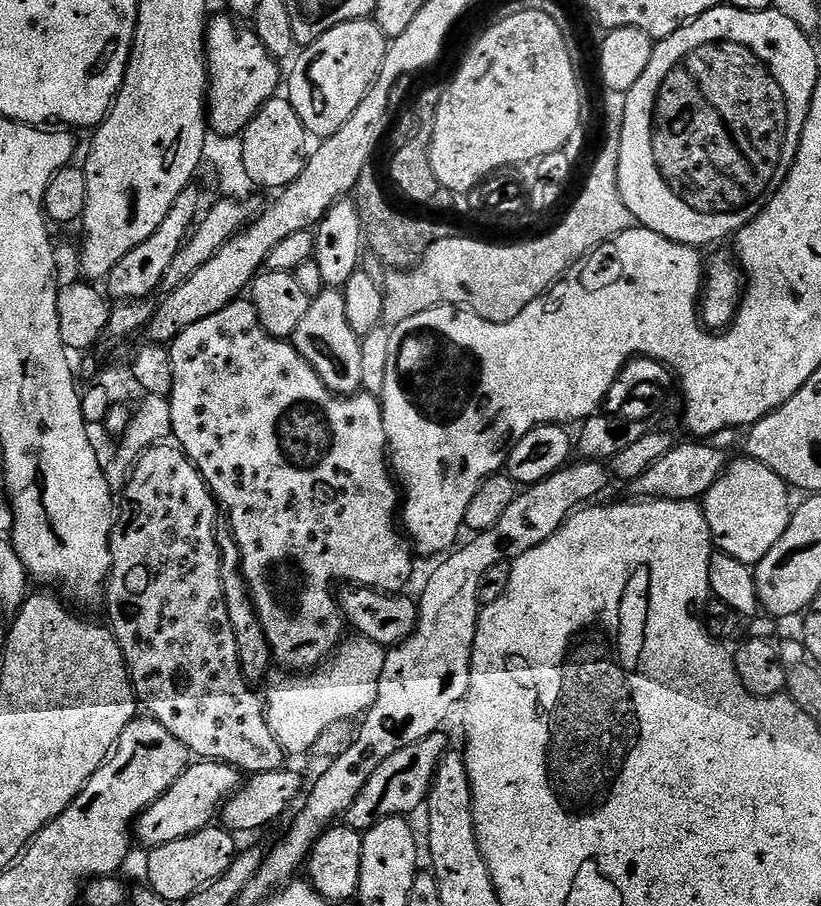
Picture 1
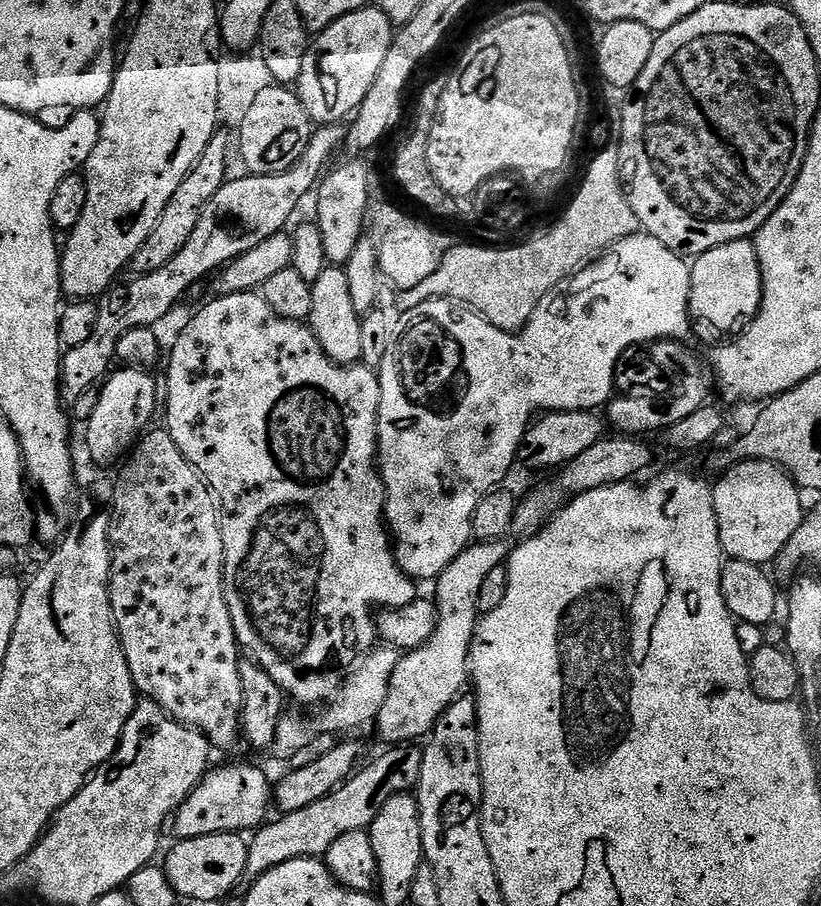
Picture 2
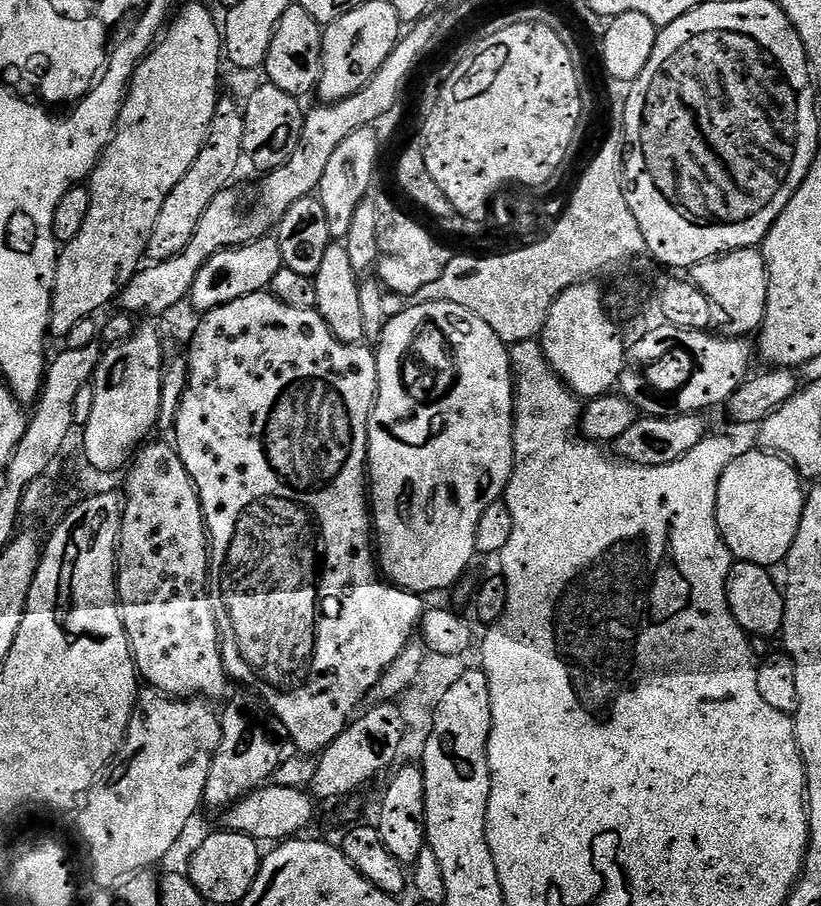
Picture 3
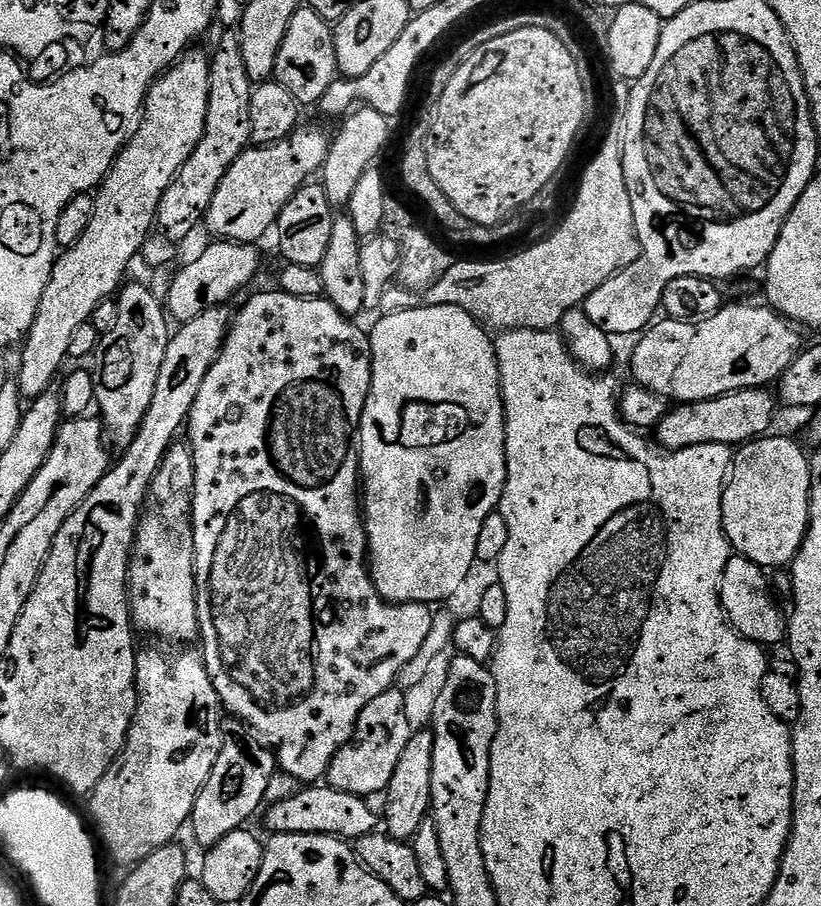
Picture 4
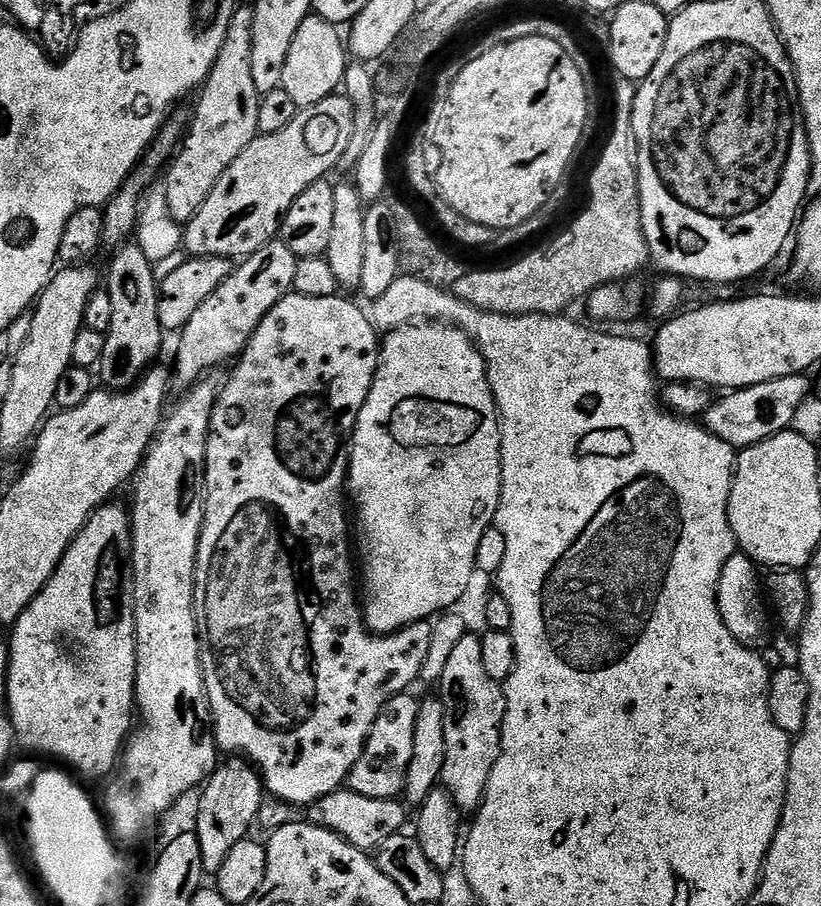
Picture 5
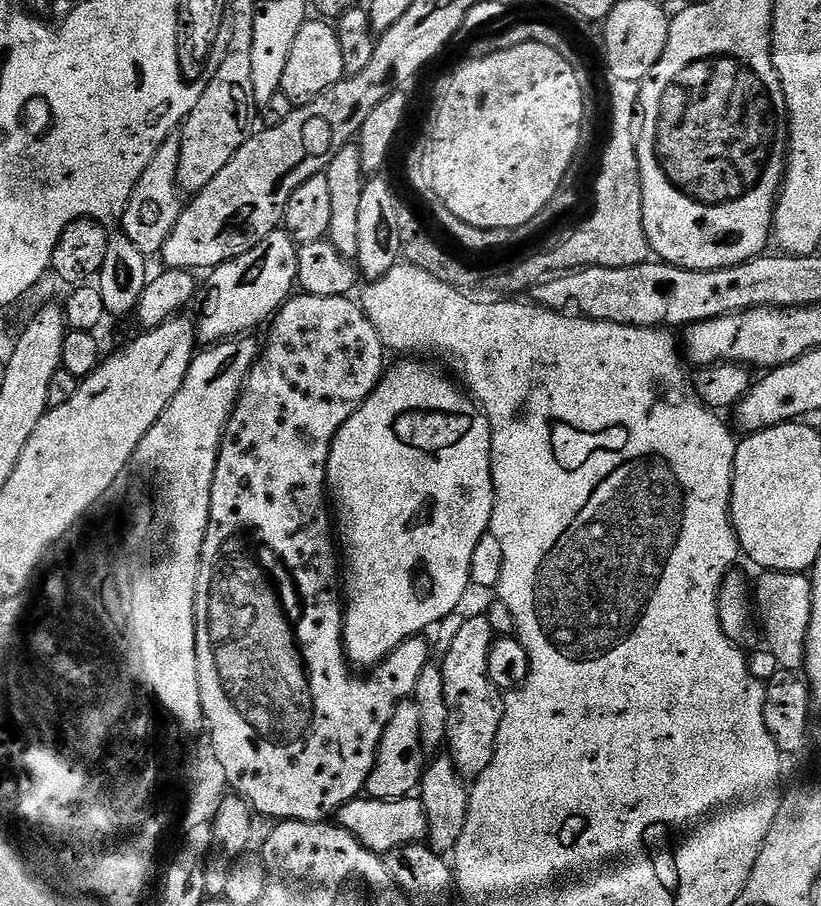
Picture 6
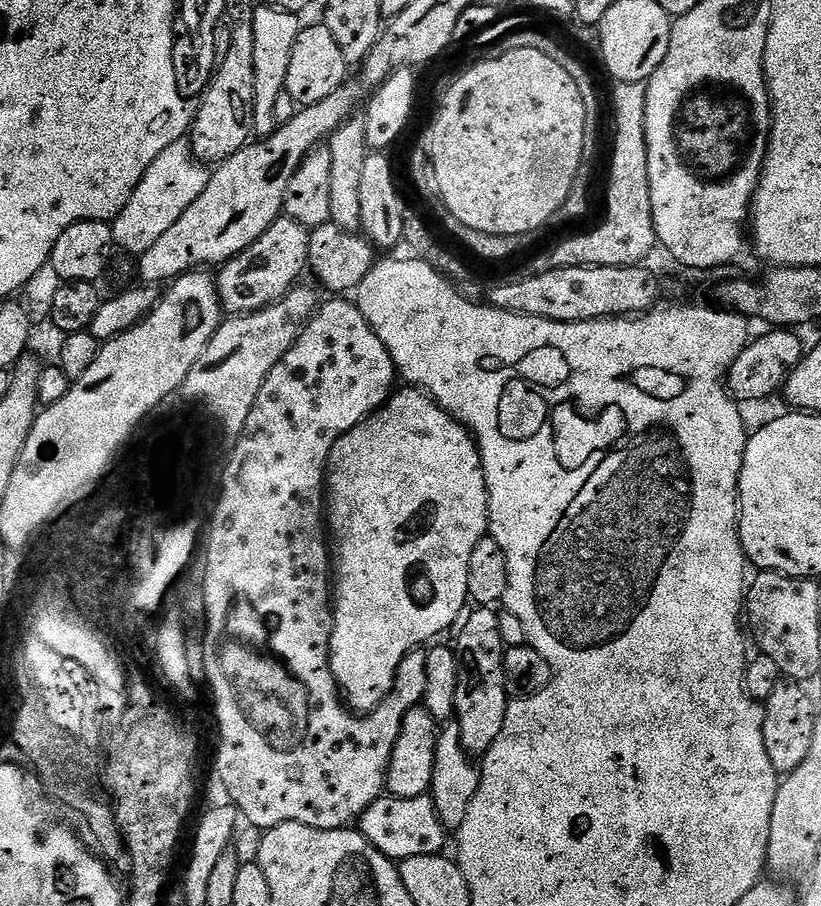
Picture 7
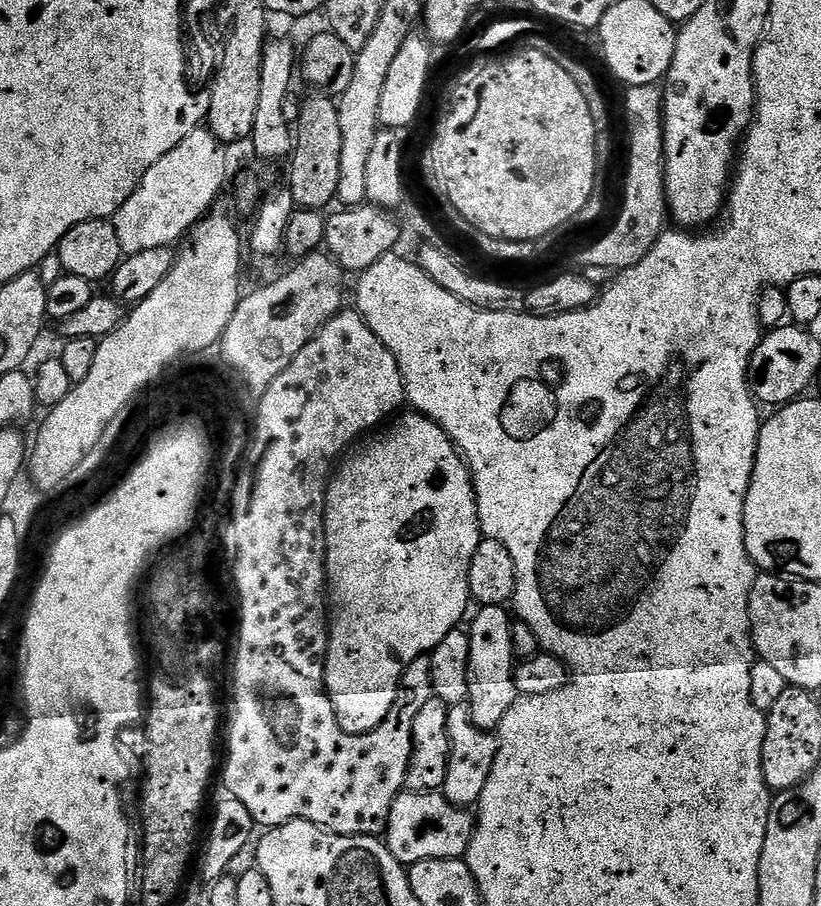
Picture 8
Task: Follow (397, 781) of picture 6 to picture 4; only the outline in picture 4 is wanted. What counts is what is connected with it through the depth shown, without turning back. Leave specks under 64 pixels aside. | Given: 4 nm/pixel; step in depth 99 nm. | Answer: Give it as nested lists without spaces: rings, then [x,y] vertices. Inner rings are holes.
[[[394,686],[390,691],[378,694],[378,698],[362,710],[350,742],[342,746],[330,762],[327,787],[365,798],[373,798],[379,792],[380,795],[387,793],[390,778],[394,778],[394,770],[398,767],[398,758],[402,758],[402,750],[406,750],[406,742],[410,742],[414,731],[403,695],[405,693]]]

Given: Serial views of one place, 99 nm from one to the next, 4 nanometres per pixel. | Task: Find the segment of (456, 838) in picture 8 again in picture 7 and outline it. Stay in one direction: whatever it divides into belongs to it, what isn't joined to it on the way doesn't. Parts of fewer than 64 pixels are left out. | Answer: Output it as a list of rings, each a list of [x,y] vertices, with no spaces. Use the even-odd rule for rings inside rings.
[[[391,794],[380,796],[361,814],[358,830],[383,856],[393,862],[419,856],[443,853],[446,829],[438,818],[431,795],[418,798],[398,798]]]

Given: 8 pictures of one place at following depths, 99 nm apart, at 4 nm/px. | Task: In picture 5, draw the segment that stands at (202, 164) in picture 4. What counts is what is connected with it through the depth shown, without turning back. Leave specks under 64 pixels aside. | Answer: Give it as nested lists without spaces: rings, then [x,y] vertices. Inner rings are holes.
[[[237,7],[233,17],[228,20],[230,26],[226,29],[226,39],[222,41],[222,50],[218,50],[218,62],[214,62],[210,74],[204,79],[199,89],[200,101],[196,104],[196,113],[192,116],[188,128],[183,133],[182,139],[167,165],[168,177],[162,180],[165,190],[166,207],[170,218],[179,226],[186,226],[202,210],[202,202],[210,198],[210,190],[218,186],[218,178],[226,174],[230,162],[254,142],[260,132],[259,108],[262,93],[258,86],[254,86],[254,73],[250,70],[250,50],[252,49],[252,8]]]

